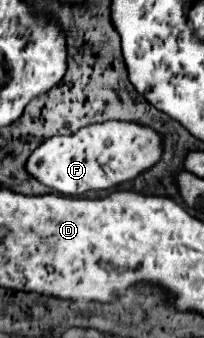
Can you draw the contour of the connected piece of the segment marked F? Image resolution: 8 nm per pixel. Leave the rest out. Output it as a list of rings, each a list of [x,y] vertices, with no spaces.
[[[108,120],[90,124],[70,136],[54,136],[40,144],[28,158],[26,170],[44,186],[66,194],[80,196],[88,190],[108,190],[132,182],[138,174],[152,168],[164,152],[164,136],[150,126],[136,122]]]

